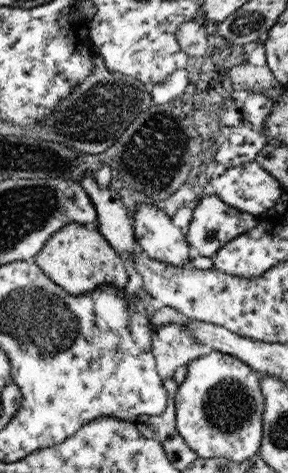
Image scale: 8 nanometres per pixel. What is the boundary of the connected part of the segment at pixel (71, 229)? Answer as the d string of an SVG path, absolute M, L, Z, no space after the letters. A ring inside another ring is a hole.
M69 224L52 233L52 236L45 241L43 249L35 255L32 263L36 263L47 278L74 296L93 292L103 285L125 290L129 283L128 264L109 245L101 232L81 224Z

